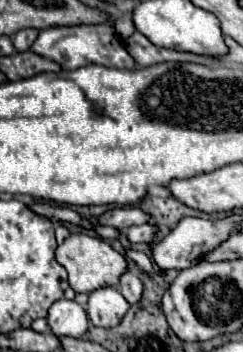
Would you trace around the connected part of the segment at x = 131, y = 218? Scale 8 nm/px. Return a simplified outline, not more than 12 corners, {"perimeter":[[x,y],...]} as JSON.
{"perimeter":[[118,206],[98,216],[98,224],[128,230],[150,216],[138,206]]}

